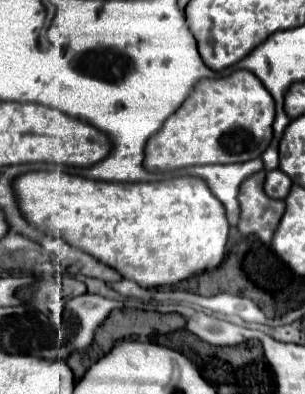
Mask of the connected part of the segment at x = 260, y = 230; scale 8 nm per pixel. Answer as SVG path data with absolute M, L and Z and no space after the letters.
M265 171L253 173L241 183L237 195L241 209L237 229L241 235L257 235L263 243L269 243L285 211L285 203L267 197L263 193L263 181Z

